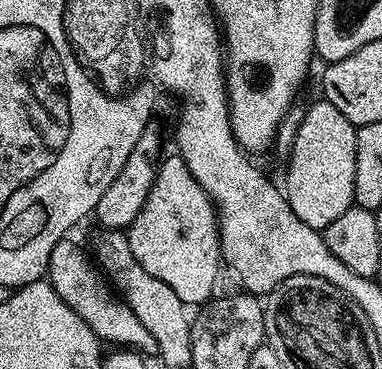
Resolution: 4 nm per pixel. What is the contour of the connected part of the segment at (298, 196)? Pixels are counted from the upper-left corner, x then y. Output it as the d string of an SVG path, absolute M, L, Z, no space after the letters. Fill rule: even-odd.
M323 98L301 112L299 130L295 142L287 154L289 165L285 168L283 191L291 210L295 210L299 222L324 230L343 214L343 210L354 207L355 194L355 146L358 125L352 124L331 102Z

